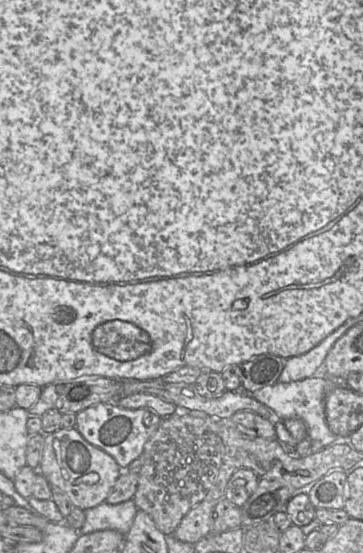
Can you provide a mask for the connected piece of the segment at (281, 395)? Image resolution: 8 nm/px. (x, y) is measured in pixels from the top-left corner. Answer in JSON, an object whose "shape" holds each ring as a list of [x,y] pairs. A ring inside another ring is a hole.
{"shape":[[[322,371],[316,376],[299,381],[277,382],[250,394],[254,399],[270,408],[274,417],[278,420],[301,419],[306,425],[307,437],[310,441],[310,452],[318,452],[318,450],[322,450],[339,440],[329,429],[325,418],[325,396],[338,383],[343,383],[343,381],[334,380]]]}

